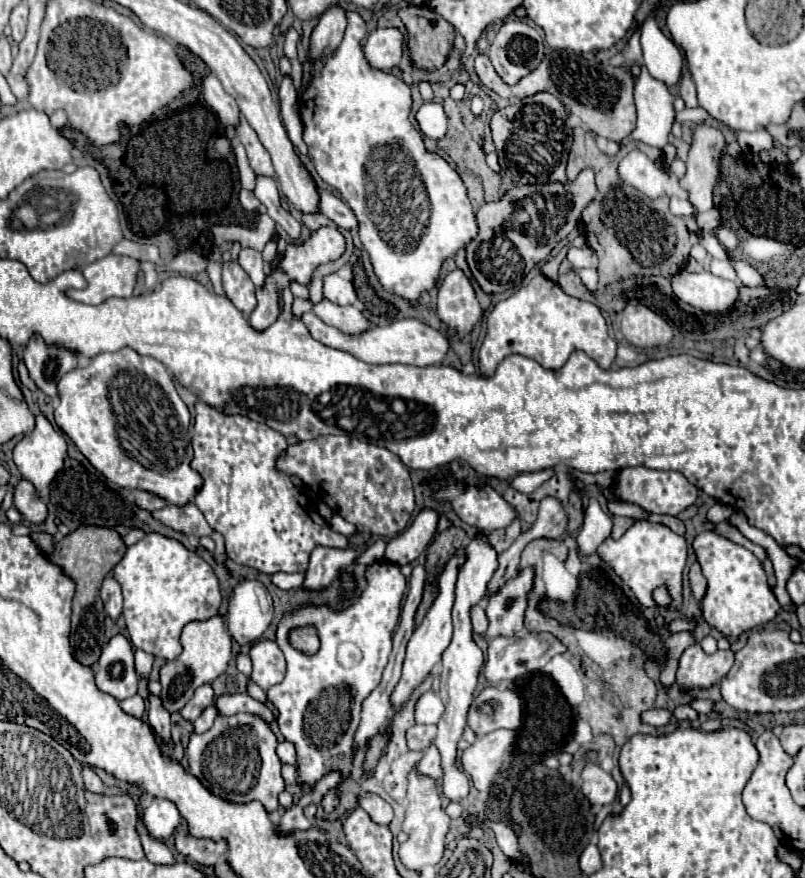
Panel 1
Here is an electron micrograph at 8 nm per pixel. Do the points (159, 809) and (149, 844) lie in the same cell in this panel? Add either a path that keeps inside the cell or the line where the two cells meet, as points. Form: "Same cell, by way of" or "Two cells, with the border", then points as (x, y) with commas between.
Two cells, with the border (141, 818), (143, 825), (145, 826), (147, 833), (149, 834), (149, 837), (152, 837), (157, 841), (165, 842)

